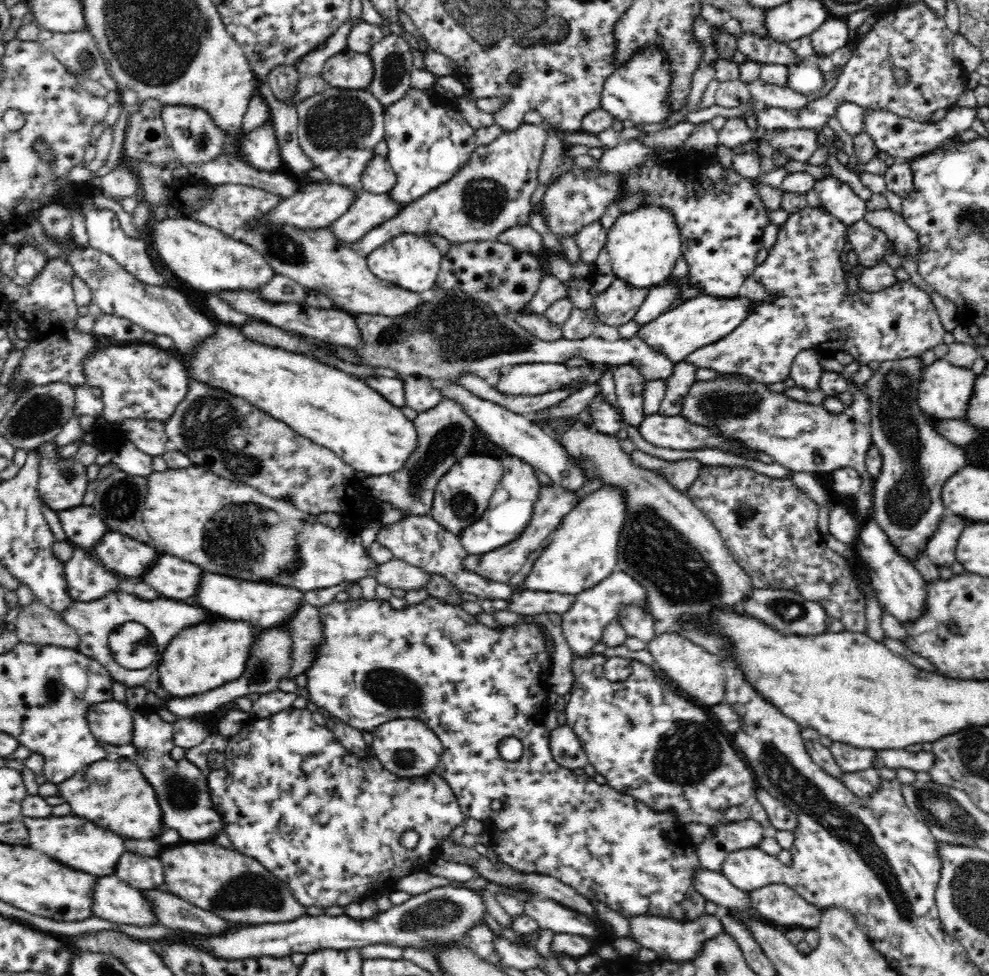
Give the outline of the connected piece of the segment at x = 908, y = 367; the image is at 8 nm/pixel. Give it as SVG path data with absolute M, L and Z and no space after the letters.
M921 354L884 360L871 372L871 377L863 382L868 399L868 413L871 416L871 437L883 459L880 474L873 481L872 517L884 529L897 551L912 561L920 550L925 550L926 542L932 538L934 530L947 513L941 497L944 482L960 468L964 468L969 458L965 447L958 446L939 434L935 429L935 418L928 416L917 403L919 384L929 366L930 364L923 362Z

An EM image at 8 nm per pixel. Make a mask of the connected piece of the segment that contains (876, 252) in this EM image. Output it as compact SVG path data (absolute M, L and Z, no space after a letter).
M858 220L846 225L847 239L852 243L853 251L858 258L859 269L875 267L885 260L889 238L880 229Z

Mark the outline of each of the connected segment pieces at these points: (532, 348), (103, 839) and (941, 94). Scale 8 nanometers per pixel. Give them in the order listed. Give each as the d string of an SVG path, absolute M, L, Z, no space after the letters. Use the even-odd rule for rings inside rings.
M437 284L432 288L433 297L430 300L420 302L421 306L412 314L405 316L381 316L381 315L354 315L356 323L363 338L363 347L355 353L370 366L382 366L392 368L398 375L417 375L429 379L448 379L456 382L464 375L476 375L482 379L493 380L504 370L514 365L528 363L554 363L566 364L572 358L585 358L592 363L601 365L633 364L649 380L665 380L672 374L674 363L660 352L654 351L648 343L640 337L633 339L624 338L610 342L602 337L588 337L582 340L568 340L558 338L556 340L542 340L529 333L524 327L517 324L512 316L496 315L490 311L488 305L472 298L457 288L440 288Z
M74 814L68 816L49 816L48 818L35 818L26 817L22 815L18 820L22 821L27 827L29 832L29 846L56 858L58 862L66 864L74 870L82 870L82 872L88 872L88 874L96 874L96 876L108 876L114 873L116 864L120 857L126 852L126 846L124 846L124 838L122 836L116 836L114 832L108 832L106 828L100 828L96 826L92 820L88 818L82 818Z
M920 1L915 5L910 5L908 8L903 9L892 7L876 21L876 24L873 24L873 27L858 42L853 43L852 56L845 64L843 71L839 74L835 87L830 90L827 96L817 97L810 101L803 109L797 111L761 105L756 111L752 112L752 115L759 126L766 131L790 128L819 129L823 124L827 124L826 122L828 122L830 116L835 115L836 104L842 102L842 100L847 100L863 108L881 108L904 118L928 123L936 110L956 106L956 100L967 89L966 79L968 71L958 66L958 62L954 56L953 42L954 32L948 28L944 19L936 17L936 14L928 8L926 3ZM892 68L907 70L909 79L905 85L896 85L896 81L892 77Z

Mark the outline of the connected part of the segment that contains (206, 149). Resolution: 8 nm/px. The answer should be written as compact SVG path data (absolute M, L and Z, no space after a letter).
M164 105L161 117L166 134L170 138L172 148L177 156L178 166L173 171L175 179L180 180L190 176L190 171L188 171L190 165L210 162L222 154L222 144L226 142L227 137L220 127L214 125L214 121L210 119L210 115L206 111L184 105Z

